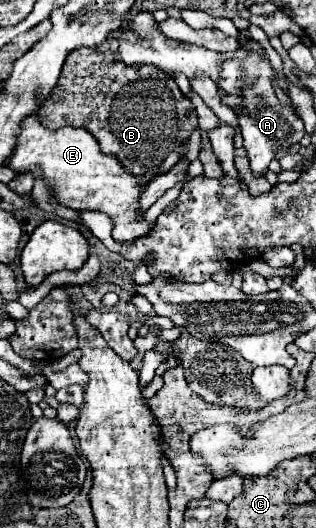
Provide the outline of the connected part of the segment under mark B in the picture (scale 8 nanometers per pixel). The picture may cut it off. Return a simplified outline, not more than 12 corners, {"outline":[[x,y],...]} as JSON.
{"outline":[[73,50],[39,120],[85,128],[141,186],[197,126],[157,68]]}

